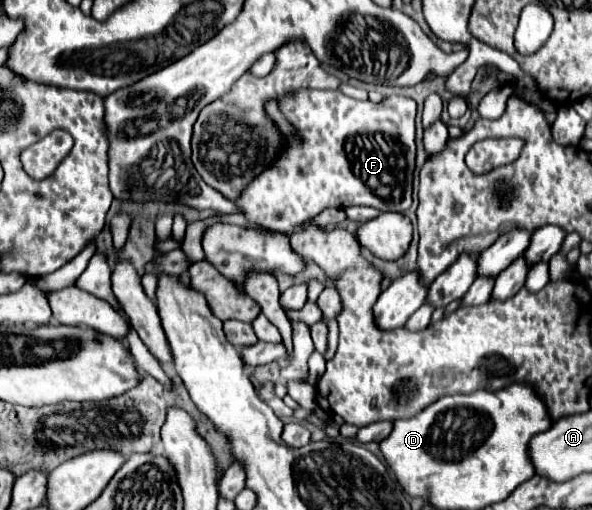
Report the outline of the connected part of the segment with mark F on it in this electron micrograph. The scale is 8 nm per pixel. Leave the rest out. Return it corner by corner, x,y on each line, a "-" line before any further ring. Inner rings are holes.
305,91
305,93
291,93
289,97
283,97
279,101
279,109
285,113
285,117
297,127
299,137
287,137
289,139
289,149
285,149
285,153
281,153
281,157
273,163
273,167
269,167
265,173
261,173
261,177
257,177
255,181
251,181
245,189
245,193
235,201
243,211
245,217
253,223
263,225
269,231
279,231
279,233
291,233
297,225
301,225
303,221
315,217
317,213
321,213
327,207
351,207
351,205
367,205
367,207
375,207
379,211
399,211
405,213
411,207
411,187
413,187
413,171
415,171
415,115
417,115
417,103
409,97
401,97
401,95
391,95
381,103
373,103
373,101
357,101
353,97
343,95
341,91

